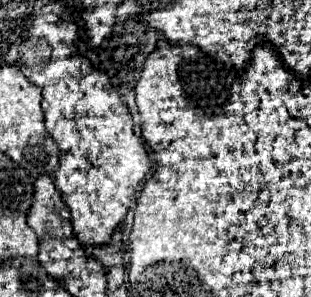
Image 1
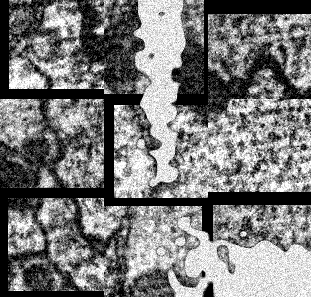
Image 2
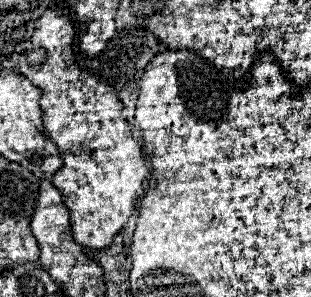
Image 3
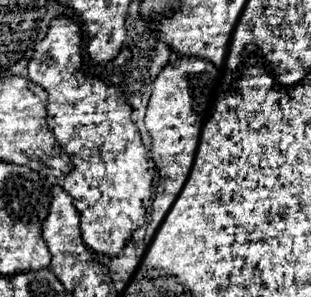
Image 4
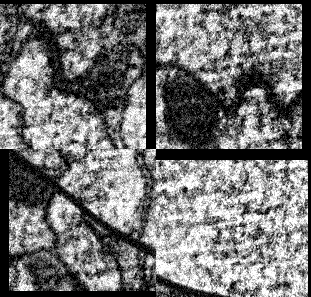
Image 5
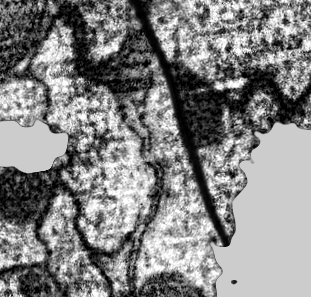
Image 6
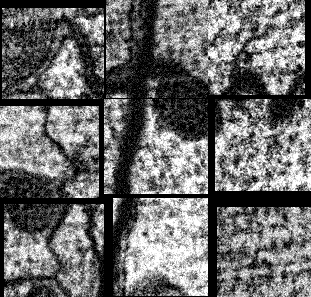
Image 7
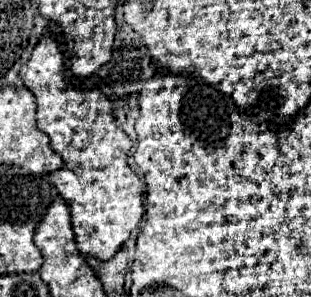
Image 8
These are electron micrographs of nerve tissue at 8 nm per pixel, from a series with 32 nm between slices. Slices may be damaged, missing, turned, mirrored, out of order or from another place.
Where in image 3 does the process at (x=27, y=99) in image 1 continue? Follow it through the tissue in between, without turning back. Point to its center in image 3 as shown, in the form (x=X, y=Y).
(x=10, y=126)

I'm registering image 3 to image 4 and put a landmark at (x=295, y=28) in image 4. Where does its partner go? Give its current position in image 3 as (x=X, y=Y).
(x=301, y=30)

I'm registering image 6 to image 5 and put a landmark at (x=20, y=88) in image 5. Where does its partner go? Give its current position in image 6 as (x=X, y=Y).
(x=47, y=66)

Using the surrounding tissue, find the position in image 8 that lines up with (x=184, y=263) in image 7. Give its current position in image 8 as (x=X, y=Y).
(x=192, y=266)

